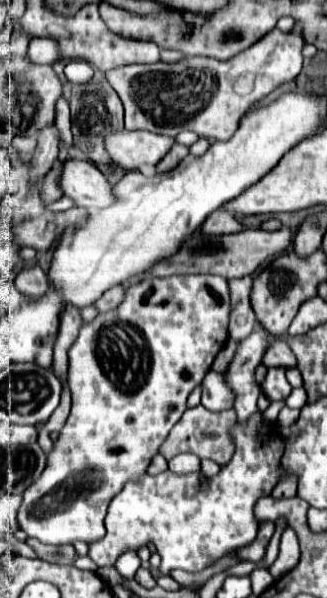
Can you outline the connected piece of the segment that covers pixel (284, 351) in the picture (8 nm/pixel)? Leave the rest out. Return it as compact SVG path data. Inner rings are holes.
M276 340L270 342L268 350L264 352L262 356L262 364L264 366L288 366L288 368L294 368L296 362L294 362L294 354L290 350L290 346L284 342L284 340Z

